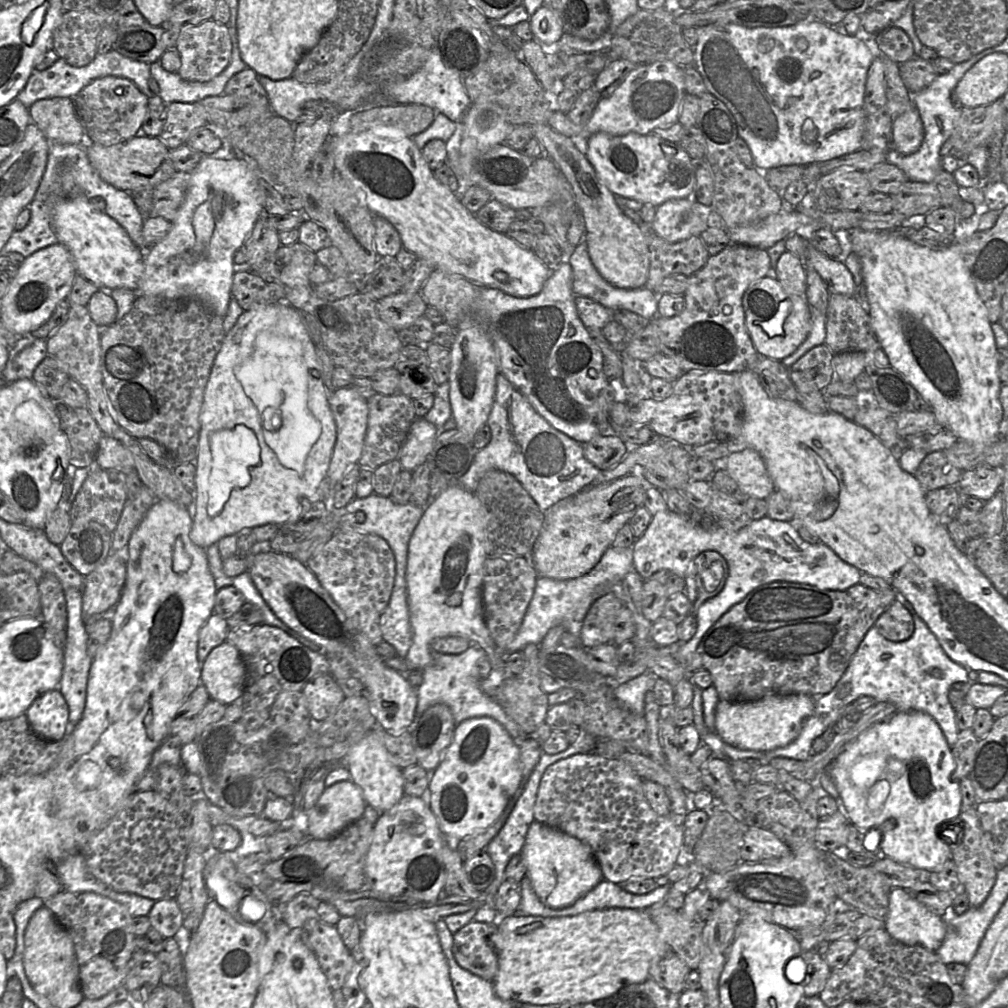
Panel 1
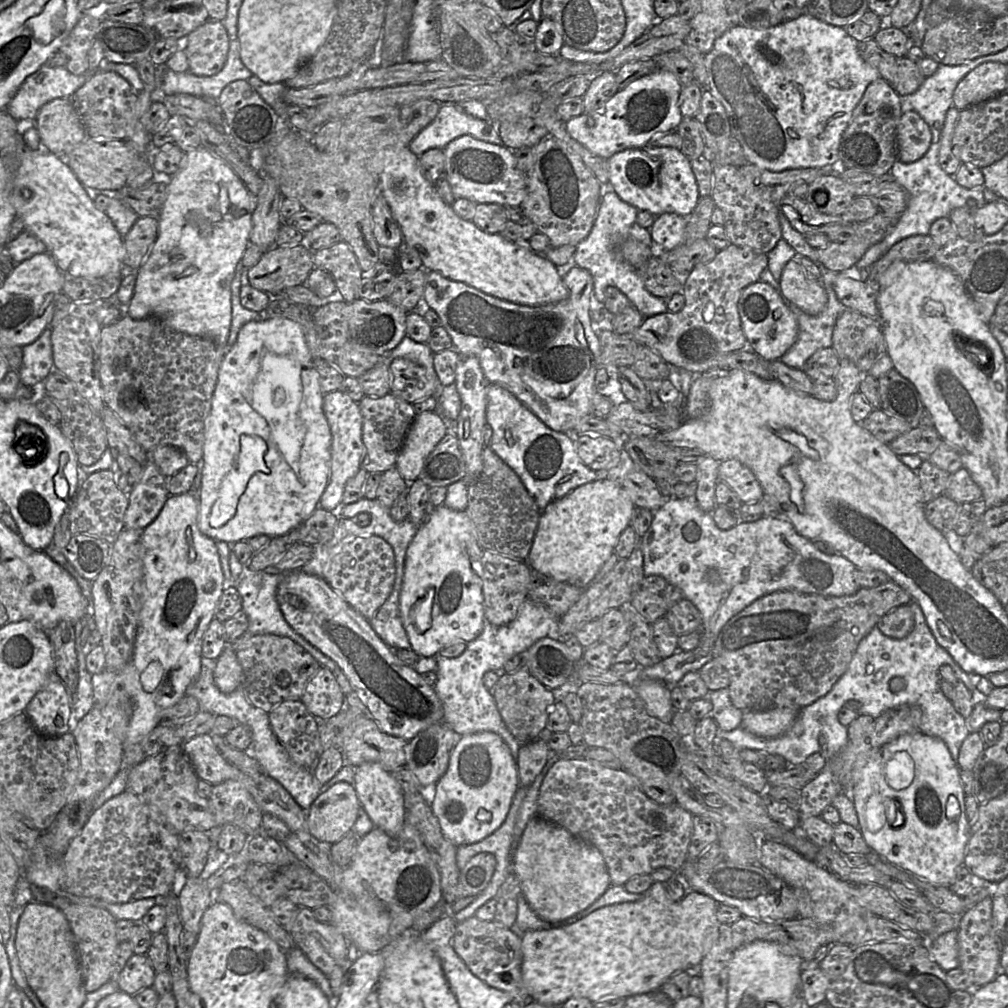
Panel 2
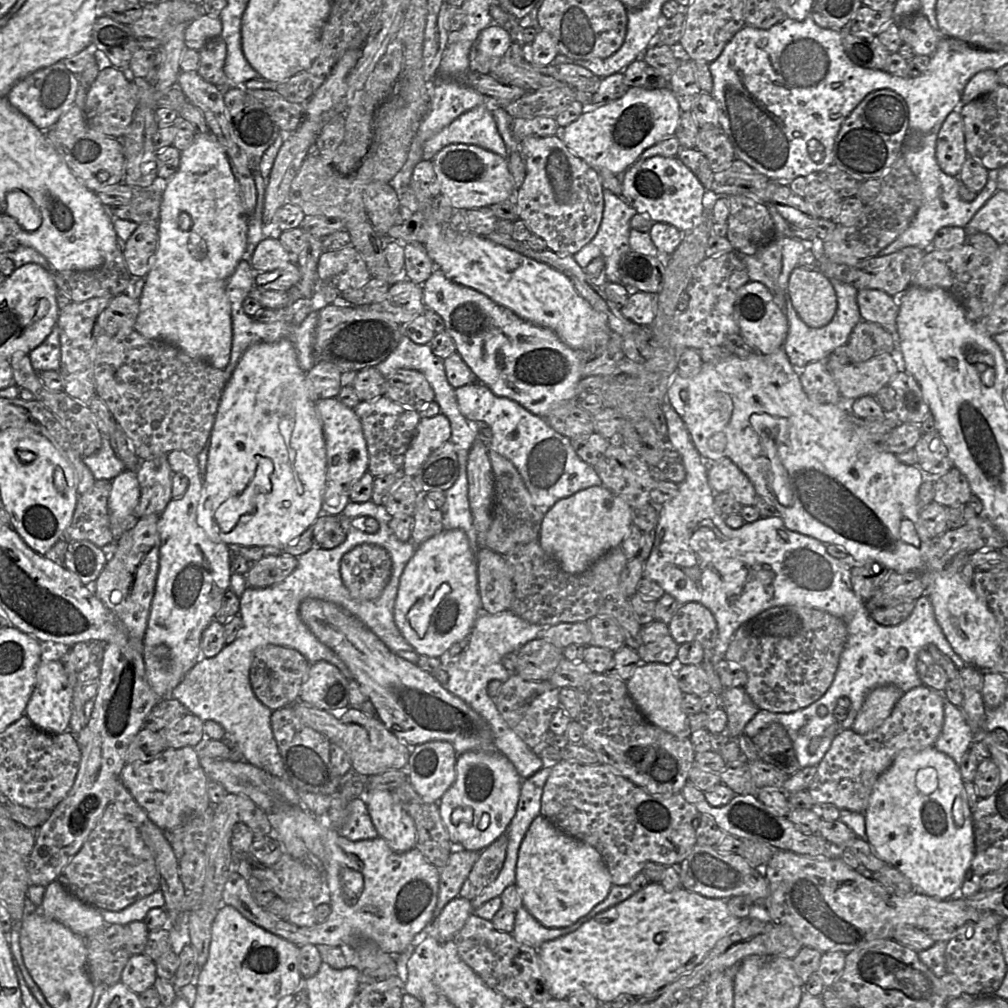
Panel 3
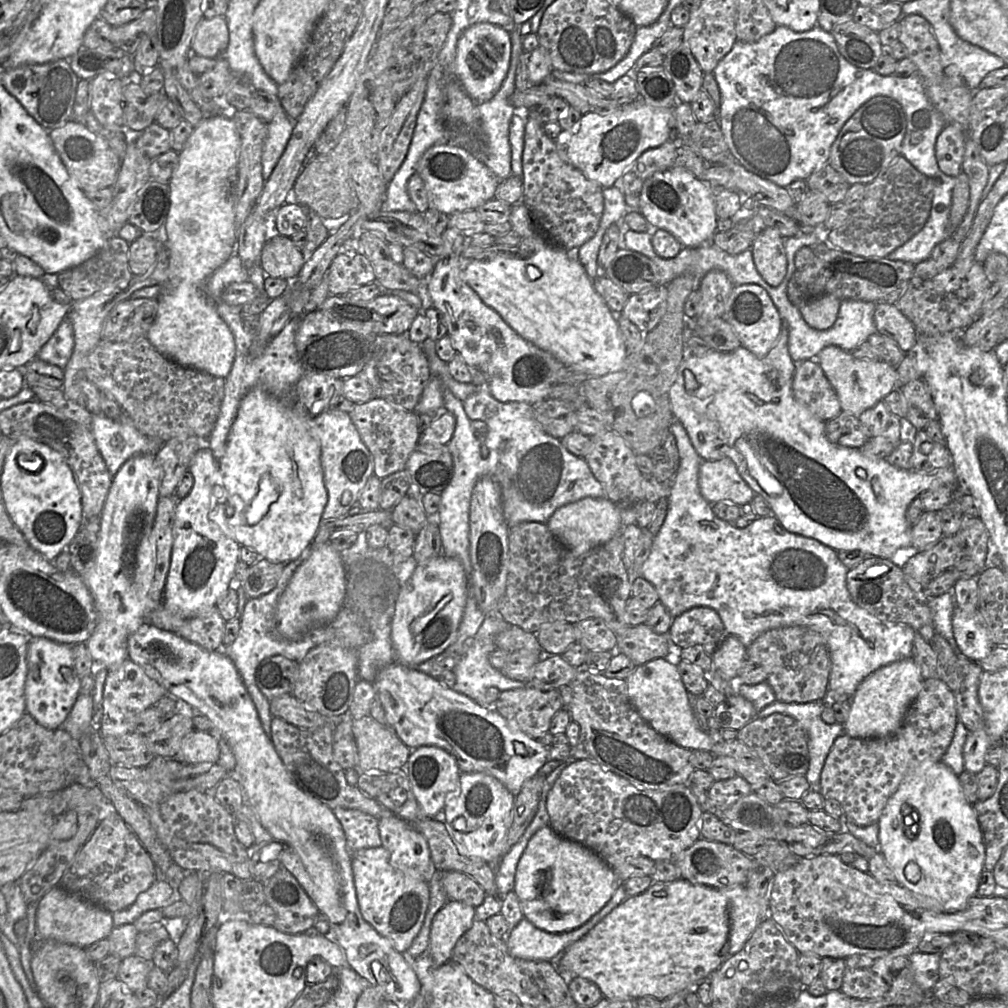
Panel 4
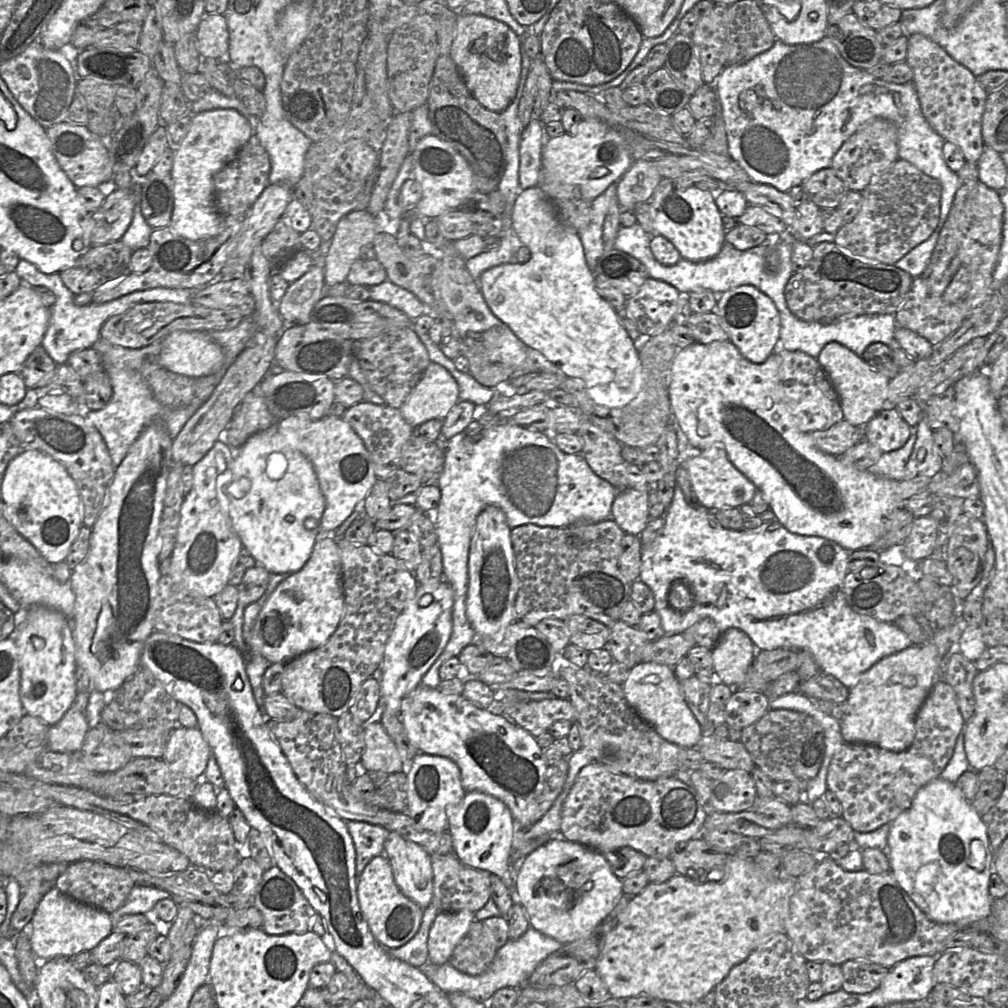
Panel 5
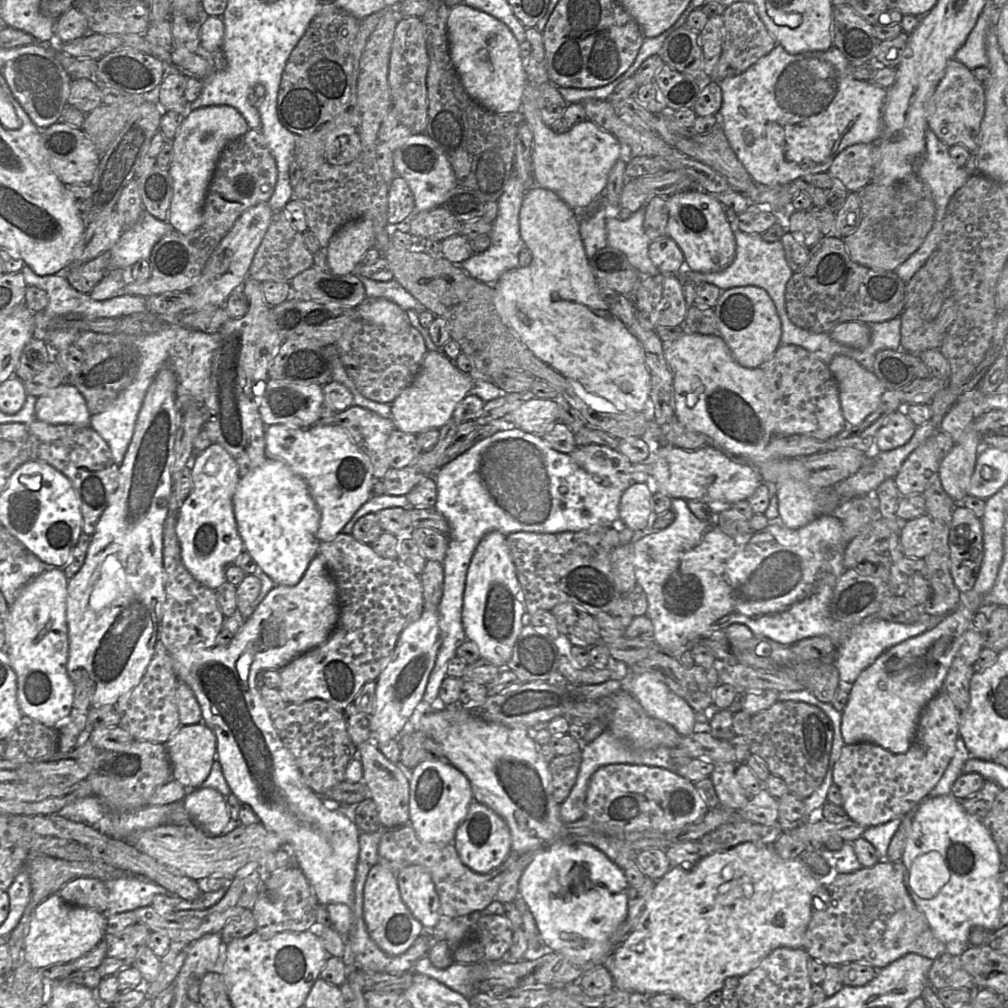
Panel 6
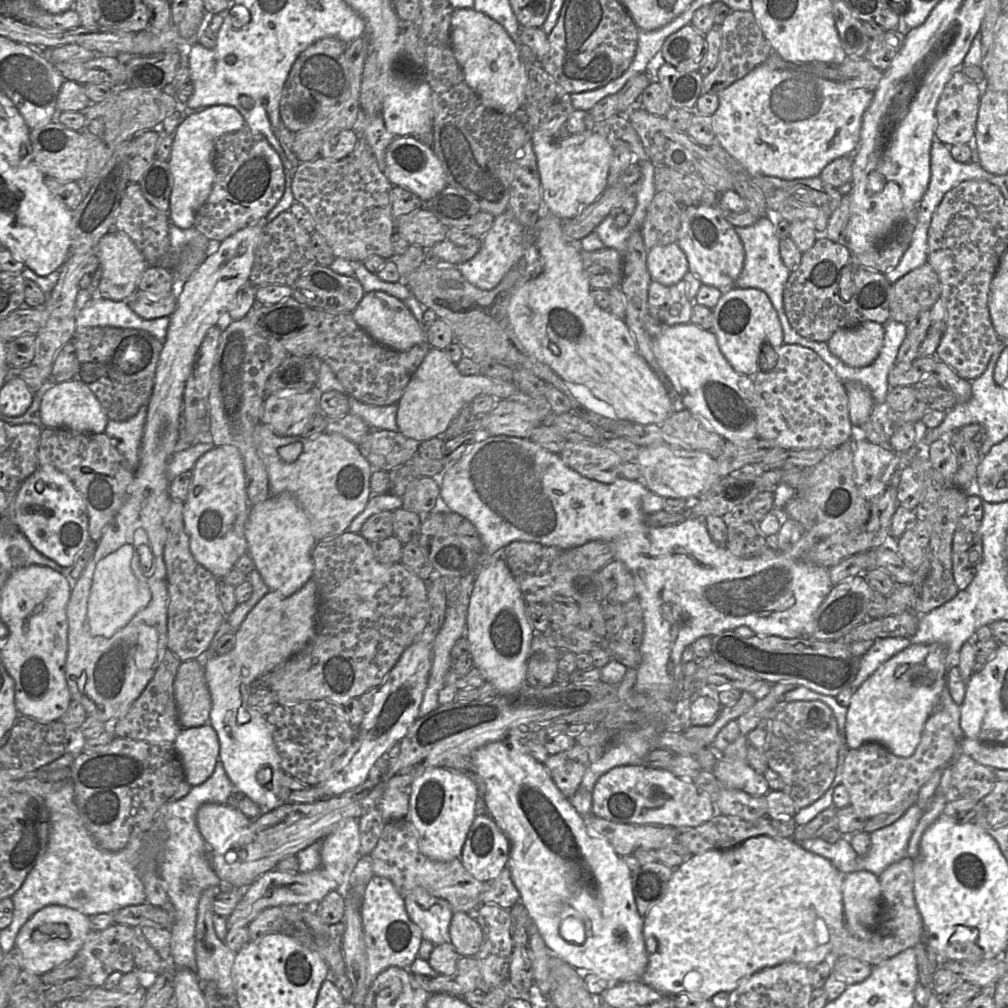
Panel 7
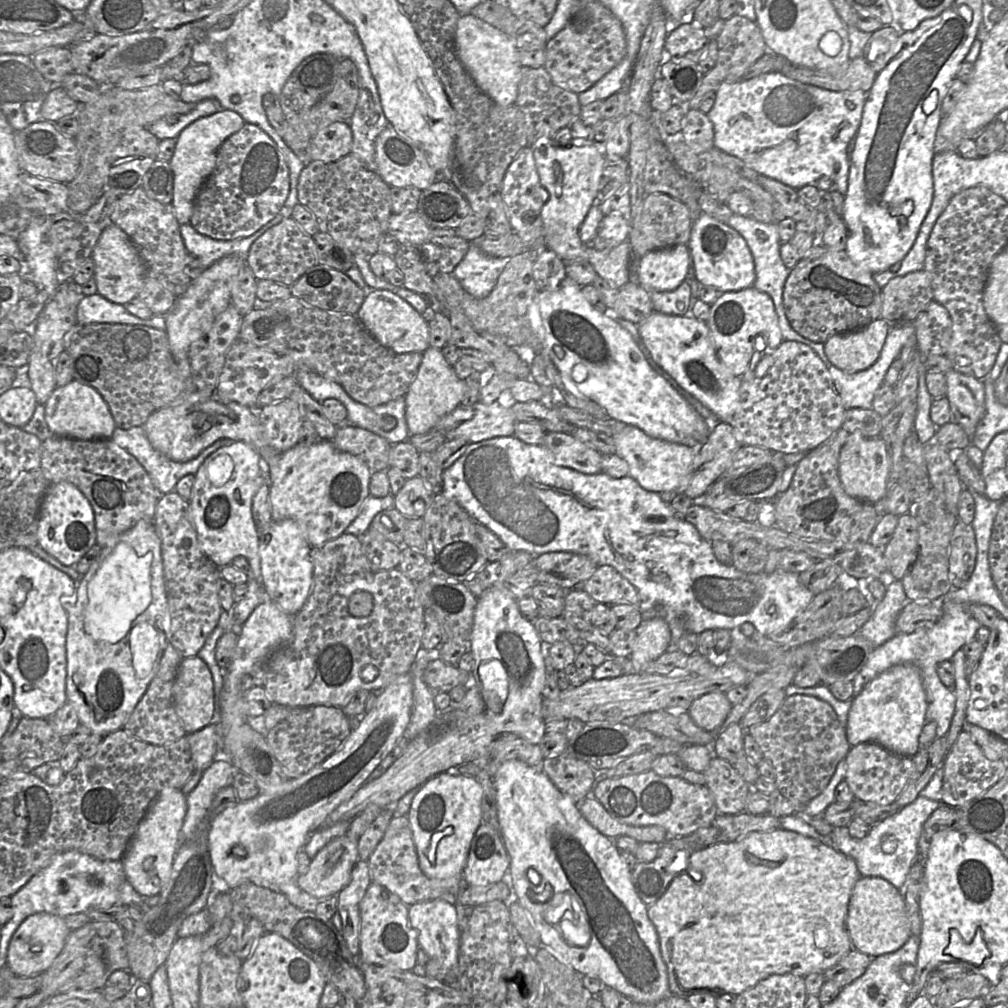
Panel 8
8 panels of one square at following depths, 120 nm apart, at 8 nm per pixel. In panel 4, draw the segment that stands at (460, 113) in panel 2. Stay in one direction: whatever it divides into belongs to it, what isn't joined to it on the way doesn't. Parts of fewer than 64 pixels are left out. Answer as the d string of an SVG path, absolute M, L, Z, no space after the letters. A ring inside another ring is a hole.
M520 26L515 27L510 33L511 36L511 60L510 66L505 80L503 81L499 91L489 101L478 104L478 111L480 114L482 127L488 136L489 140L489 157L486 161L486 166L497 176L500 180L507 179L512 175L511 168L511 145L509 140L509 128L512 116L514 114L514 107L511 103L511 97L515 91L515 78L517 66L519 64L520 57L523 53L522 39L523 36L520 33Z

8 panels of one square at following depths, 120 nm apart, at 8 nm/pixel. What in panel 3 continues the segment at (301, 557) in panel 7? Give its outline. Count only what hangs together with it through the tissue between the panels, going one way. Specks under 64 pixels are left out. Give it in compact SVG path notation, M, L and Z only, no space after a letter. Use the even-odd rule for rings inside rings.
M284 338L274 343L260 342L260 343L251 345L249 348L247 348L244 351L244 353L240 357L234 371L232 372L231 377L226 382L226 385L223 389L223 392L219 401L217 413L215 415L214 424L209 437L209 448L208 448L206 472L205 472L205 475L203 476L201 497L197 507L197 522L199 526L204 529L206 534L213 541L216 541L216 542L223 541L229 546L259 546L264 548L265 555L266 554L281 554L280 551L284 547L286 547L294 539L298 538L320 516L320 512L322 509L321 508L322 502L323 502L323 494L325 492L326 474L327 474L327 451L326 451L326 440L325 440L325 436L323 432L322 422L316 410L316 402L310 398L310 394L307 388L307 373L305 373L299 366L297 353L293 343L289 339ZM298 484L301 484L303 488L303 493L301 494L299 494L297 491Z

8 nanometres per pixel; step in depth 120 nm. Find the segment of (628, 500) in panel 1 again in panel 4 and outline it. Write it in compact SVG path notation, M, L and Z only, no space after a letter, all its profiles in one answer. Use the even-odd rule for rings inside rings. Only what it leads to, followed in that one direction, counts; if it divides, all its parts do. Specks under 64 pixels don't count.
M585 497L558 508L549 518L546 526L555 538L575 556L583 555L612 539L623 529L620 506L608 498Z

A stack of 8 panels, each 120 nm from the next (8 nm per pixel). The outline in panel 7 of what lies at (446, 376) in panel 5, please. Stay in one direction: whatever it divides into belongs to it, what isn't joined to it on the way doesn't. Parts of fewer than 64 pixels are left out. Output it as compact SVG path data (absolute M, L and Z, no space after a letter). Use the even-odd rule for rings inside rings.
M430 348L397 402L398 431L418 442L440 437L446 432L457 412L464 405L470 404L476 396L490 395L497 400L503 400L517 393L512 381L492 379L480 374L462 375L444 350Z

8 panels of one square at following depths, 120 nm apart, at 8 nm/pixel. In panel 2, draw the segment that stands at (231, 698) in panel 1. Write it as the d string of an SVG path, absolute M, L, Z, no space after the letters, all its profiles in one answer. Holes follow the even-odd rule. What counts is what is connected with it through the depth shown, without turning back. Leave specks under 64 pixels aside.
M226 645L216 659L213 677L223 693L231 693L243 685L243 670L232 646Z

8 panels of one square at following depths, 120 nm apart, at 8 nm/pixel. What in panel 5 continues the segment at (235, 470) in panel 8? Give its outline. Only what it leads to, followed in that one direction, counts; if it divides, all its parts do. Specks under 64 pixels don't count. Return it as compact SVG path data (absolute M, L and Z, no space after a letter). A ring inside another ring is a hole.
M217 440L206 455L193 465L193 485L181 507L176 544L171 555L174 575L192 592L214 598L227 584L234 567L240 563L243 544L235 532L224 491L217 493L216 481L224 471L232 471L234 449Z

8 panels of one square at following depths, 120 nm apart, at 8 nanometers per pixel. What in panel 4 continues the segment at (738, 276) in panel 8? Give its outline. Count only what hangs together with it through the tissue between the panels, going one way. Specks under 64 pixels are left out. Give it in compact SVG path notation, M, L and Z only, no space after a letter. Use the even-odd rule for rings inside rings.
M671 167L648 178L640 197L640 213L649 224L671 233L683 247L697 248L712 242L717 232L715 196L692 173Z

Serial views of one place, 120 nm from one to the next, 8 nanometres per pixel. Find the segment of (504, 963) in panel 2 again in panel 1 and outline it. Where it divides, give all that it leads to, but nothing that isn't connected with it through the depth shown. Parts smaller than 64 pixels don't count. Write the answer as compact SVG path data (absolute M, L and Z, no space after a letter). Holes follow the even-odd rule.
M472 920L453 934L453 955L457 963L487 981L493 981L498 972L498 953L495 946L496 924Z

